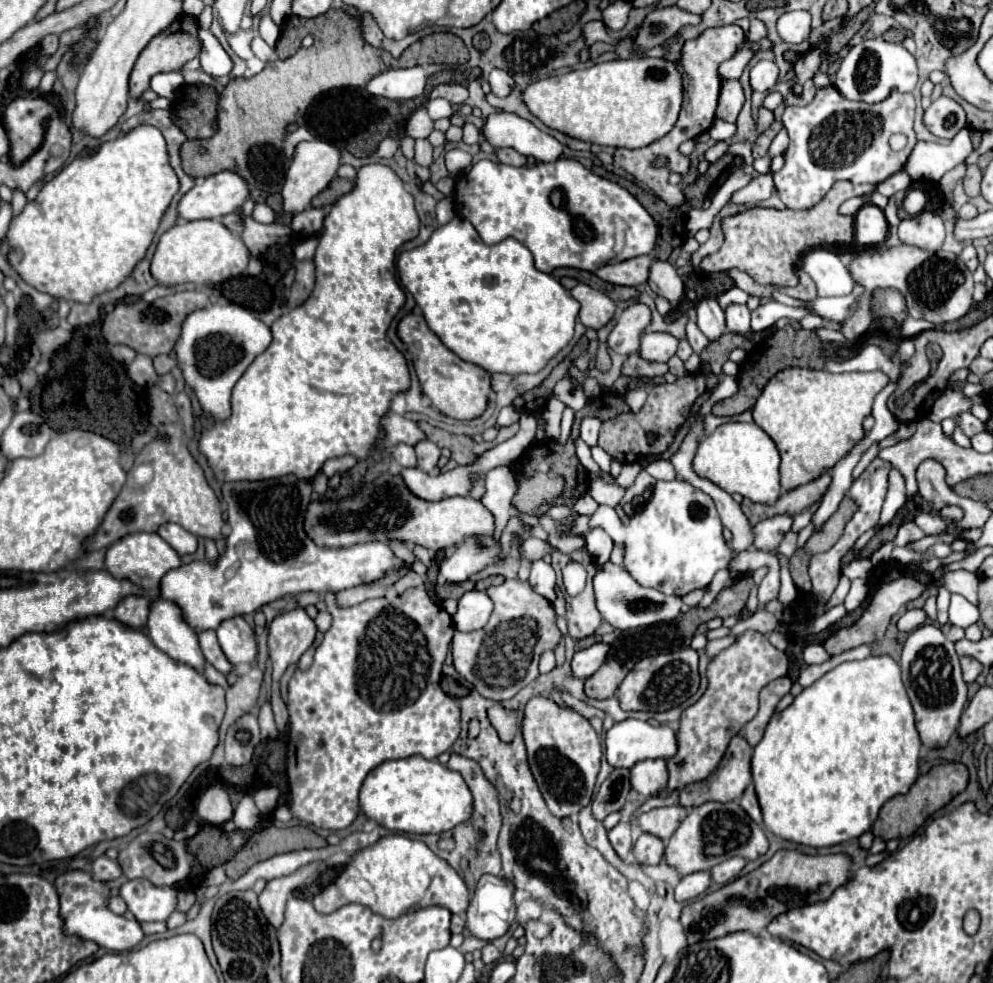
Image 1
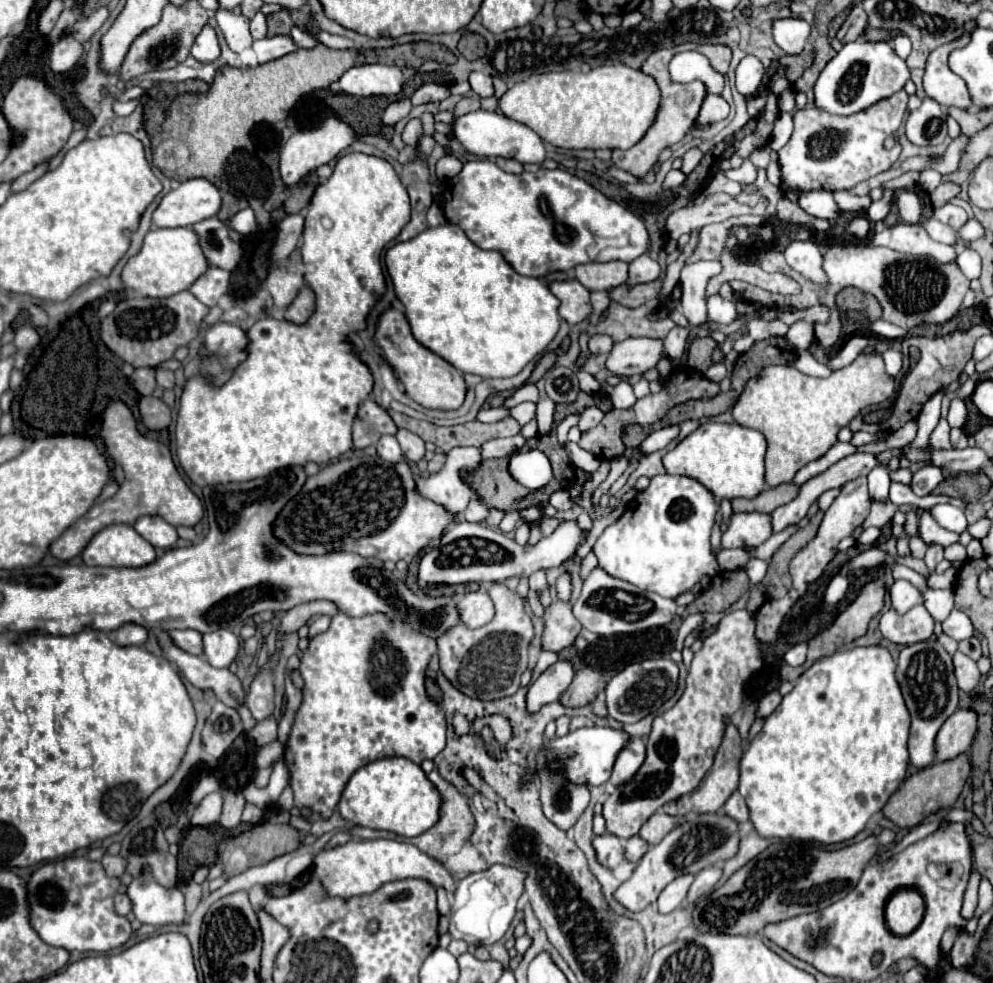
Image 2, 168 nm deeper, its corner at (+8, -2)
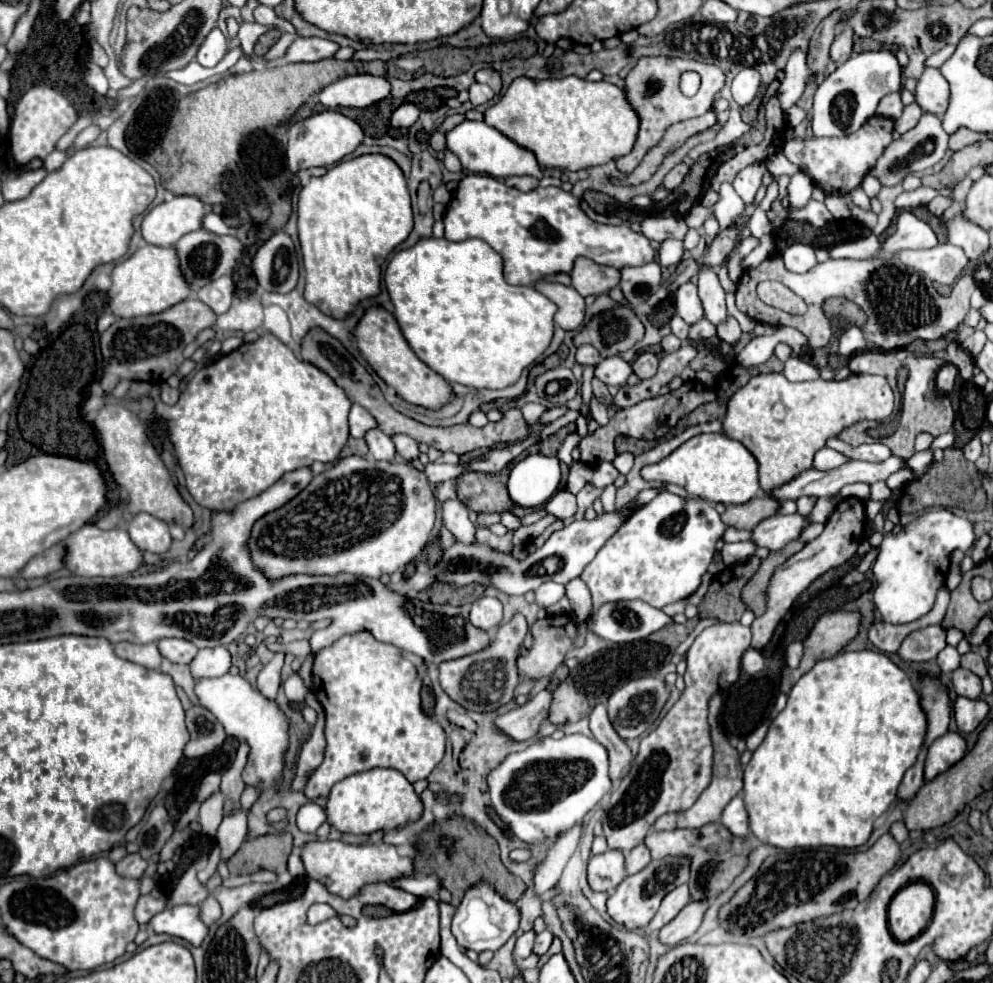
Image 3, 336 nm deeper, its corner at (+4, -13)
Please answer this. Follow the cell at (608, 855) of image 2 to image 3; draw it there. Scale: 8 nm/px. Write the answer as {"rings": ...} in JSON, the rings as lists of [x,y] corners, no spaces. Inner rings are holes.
{"rings":[[[607,850],[603,854],[591,856],[587,878],[589,878],[589,886],[597,892],[609,892],[615,886],[619,886],[619,882],[627,878],[625,864],[623,864],[623,852]]]}

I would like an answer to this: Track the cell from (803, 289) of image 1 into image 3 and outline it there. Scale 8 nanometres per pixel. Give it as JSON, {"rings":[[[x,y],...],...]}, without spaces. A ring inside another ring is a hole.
{"rings":[[[775,256],[775,258],[763,260],[757,268],[743,272],[737,286],[737,308],[757,322],[775,324],[775,326],[793,326],[807,336],[811,348],[821,348],[829,344],[833,335],[830,321],[823,314],[823,302],[827,298],[847,298],[859,304],[867,314],[867,324],[863,328],[867,334],[867,340],[881,350],[893,350],[893,348],[903,348],[917,338],[937,340],[947,332],[959,328],[963,324],[963,318],[969,312],[971,292],[977,288],[975,280],[971,278],[973,278],[971,274],[965,274],[957,280],[957,310],[955,310],[955,296],[941,296],[927,276],[923,280],[923,276],[913,270],[909,274],[909,268],[903,266],[899,260],[893,260],[893,266],[891,266],[891,260],[833,260],[831,258],[823,264],[817,264],[807,274],[791,274],[785,268],[783,258]],[[761,280],[783,282],[787,288],[791,288],[795,294],[799,294],[807,302],[807,312],[803,316],[791,316],[783,310],[763,304],[755,292]],[[923,286],[925,286],[925,306],[923,306]],[[955,318],[957,318],[957,326],[955,326]]]}

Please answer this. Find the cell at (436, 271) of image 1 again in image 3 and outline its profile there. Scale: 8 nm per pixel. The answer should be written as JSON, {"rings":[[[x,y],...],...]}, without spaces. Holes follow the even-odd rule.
{"rings":[[[423,238],[419,240],[413,248],[407,248],[407,250],[399,250],[389,266],[387,266],[384,275],[383,282],[387,290],[389,290],[389,296],[391,296],[391,302],[395,306],[395,318],[401,326],[401,332],[405,336],[405,340],[409,342],[409,346],[413,348],[413,352],[431,368],[435,370],[437,374],[441,374],[447,382],[459,382],[459,384],[465,384],[469,388],[507,388],[511,384],[515,384],[521,376],[521,372],[529,366],[535,364],[535,360],[547,350],[547,346],[551,344],[551,338],[553,338],[553,332],[555,332],[555,324],[553,324],[553,316],[557,312],[557,306],[547,298],[543,296],[541,292],[537,292],[535,288],[531,286],[513,286],[513,284],[507,284],[505,278],[503,278],[503,258],[491,250],[491,246],[487,246],[487,242],[479,240],[479,238],[471,238],[471,240],[463,240],[463,242],[449,242],[445,238]]]}

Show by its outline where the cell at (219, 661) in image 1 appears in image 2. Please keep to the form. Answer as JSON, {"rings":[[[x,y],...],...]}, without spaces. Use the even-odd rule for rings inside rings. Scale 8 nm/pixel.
{"rings":[[[183,629],[183,631],[171,631],[167,635],[173,641],[173,645],[177,645],[179,649],[183,649],[183,651],[187,651],[191,655],[203,655],[201,633],[191,631],[191,629]]]}

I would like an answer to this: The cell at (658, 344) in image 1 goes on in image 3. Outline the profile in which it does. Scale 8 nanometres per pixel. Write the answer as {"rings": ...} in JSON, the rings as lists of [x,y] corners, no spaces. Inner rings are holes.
{"rings":[[[609,356],[603,358],[595,366],[595,376],[605,382],[607,386],[621,386],[627,382],[627,376],[631,376],[633,368],[629,362],[625,362],[621,356]]]}

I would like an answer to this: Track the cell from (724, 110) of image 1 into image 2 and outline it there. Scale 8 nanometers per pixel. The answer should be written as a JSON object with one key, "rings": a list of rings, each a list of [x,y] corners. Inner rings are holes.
{"rings":[[[707,95],[703,105],[701,105],[701,111],[695,119],[695,125],[707,125],[707,123],[715,123],[715,121],[721,121],[729,115],[729,105],[719,97],[719,95]]]}

